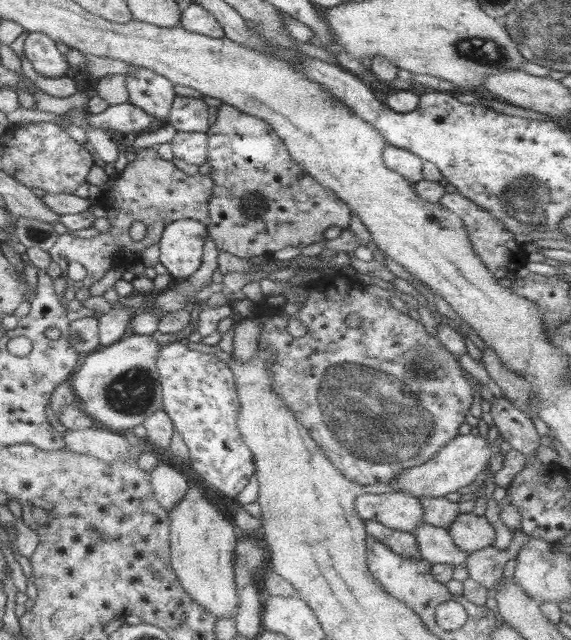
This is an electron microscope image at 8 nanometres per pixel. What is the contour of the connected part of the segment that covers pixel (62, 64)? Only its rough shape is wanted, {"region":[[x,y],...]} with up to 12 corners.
{"region":[[27,34],[23,56],[35,72],[65,76],[69,66],[56,42]]}

